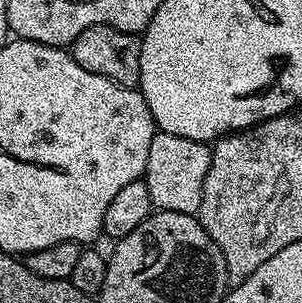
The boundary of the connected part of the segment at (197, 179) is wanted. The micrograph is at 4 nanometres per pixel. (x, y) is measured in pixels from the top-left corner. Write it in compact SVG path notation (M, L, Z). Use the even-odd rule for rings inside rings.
M155 132L152 147L148 147L148 163L144 174L151 206L163 213L176 211L197 214L204 195L204 179L208 179L211 152L211 146L205 141Z

